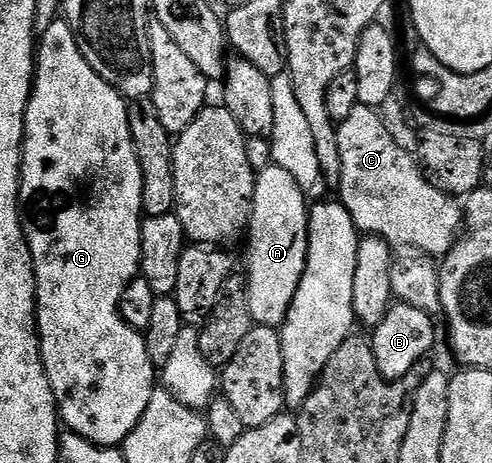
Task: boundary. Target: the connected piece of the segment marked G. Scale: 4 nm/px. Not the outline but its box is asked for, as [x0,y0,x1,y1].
[21,20,155,447]

